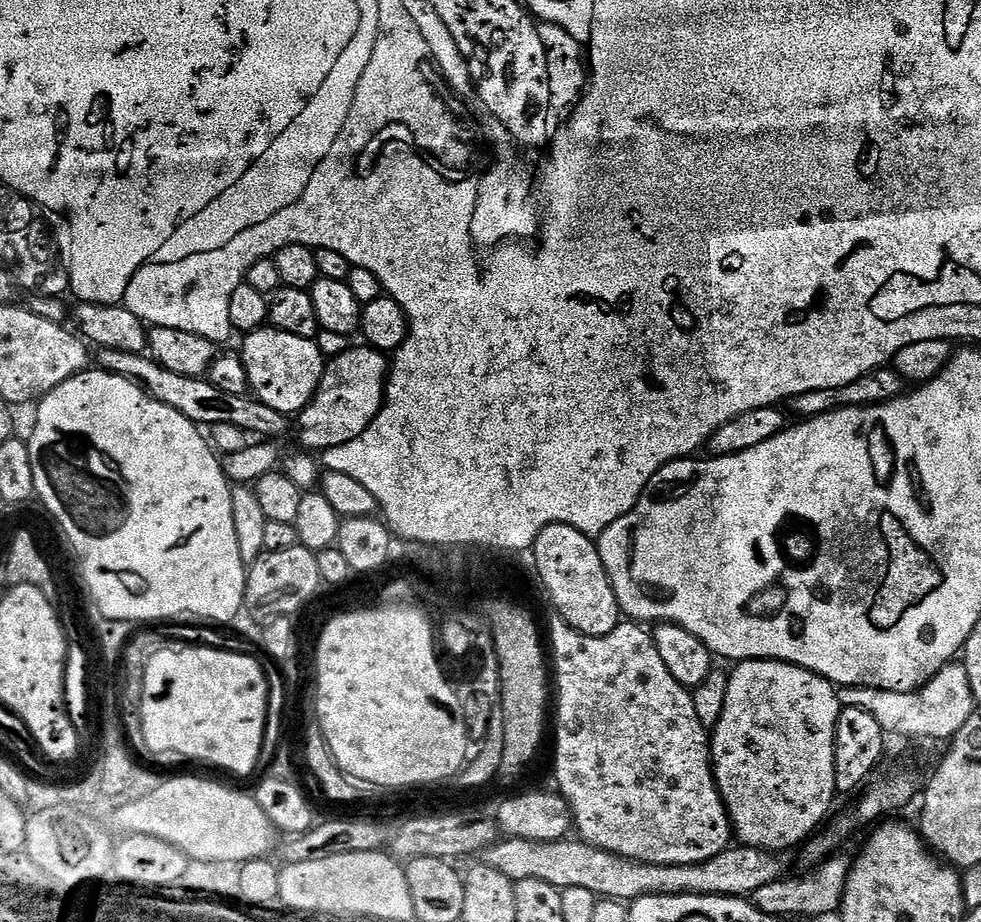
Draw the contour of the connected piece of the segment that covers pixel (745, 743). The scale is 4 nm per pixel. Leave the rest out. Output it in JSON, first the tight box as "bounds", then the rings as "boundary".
{"bounds":[710,660,841,854],"boundary":[[[741,660],[731,669],[728,685],[726,686],[726,700],[715,728],[710,732],[710,747],[712,749],[712,773],[716,776],[716,785],[720,796],[724,799],[724,808],[728,811],[728,818],[732,822],[735,839],[743,847],[758,848],[773,854],[783,853],[783,848],[795,849],[803,845],[829,819],[833,811],[832,799],[838,796],[834,782],[834,738],[836,737],[836,723],[840,717],[841,706],[836,697],[837,689],[828,680],[822,679],[805,668],[793,664],[783,664],[780,660]]]}

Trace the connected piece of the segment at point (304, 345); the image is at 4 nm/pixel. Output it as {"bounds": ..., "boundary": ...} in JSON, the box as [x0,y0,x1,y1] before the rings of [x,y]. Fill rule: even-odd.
{"bounds":[242,326,326,414],"boundary":[[[271,326],[249,332],[243,340],[242,359],[251,395],[271,409],[285,414],[303,412],[318,390],[326,363],[326,357],[316,341],[298,338],[298,334],[286,334]]]}

